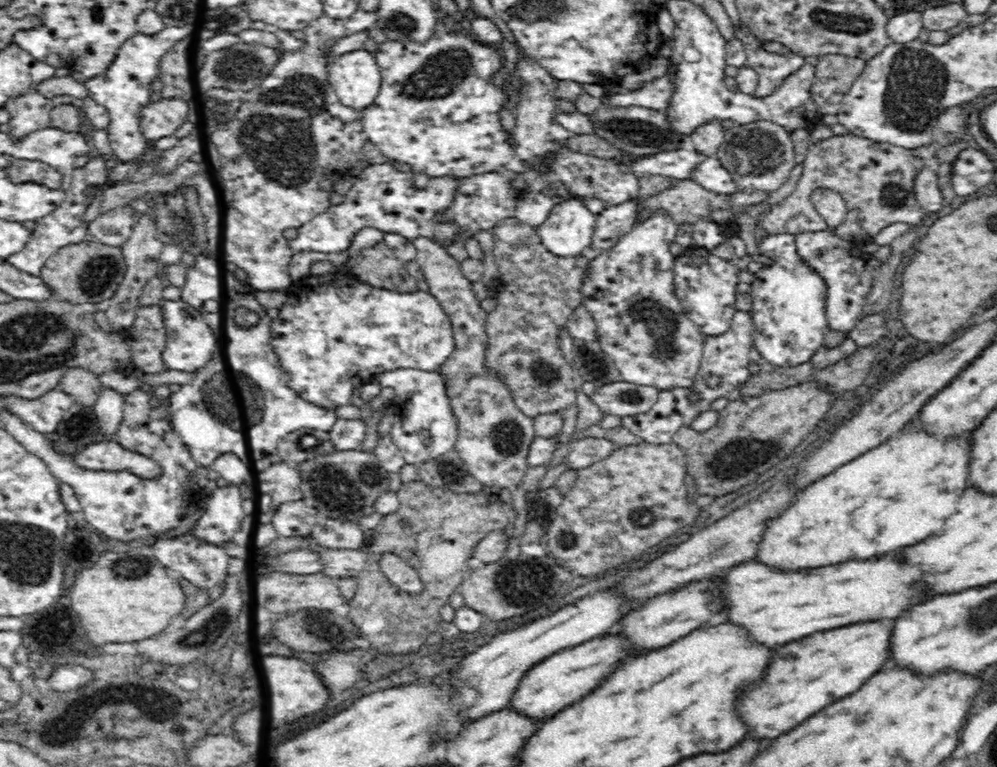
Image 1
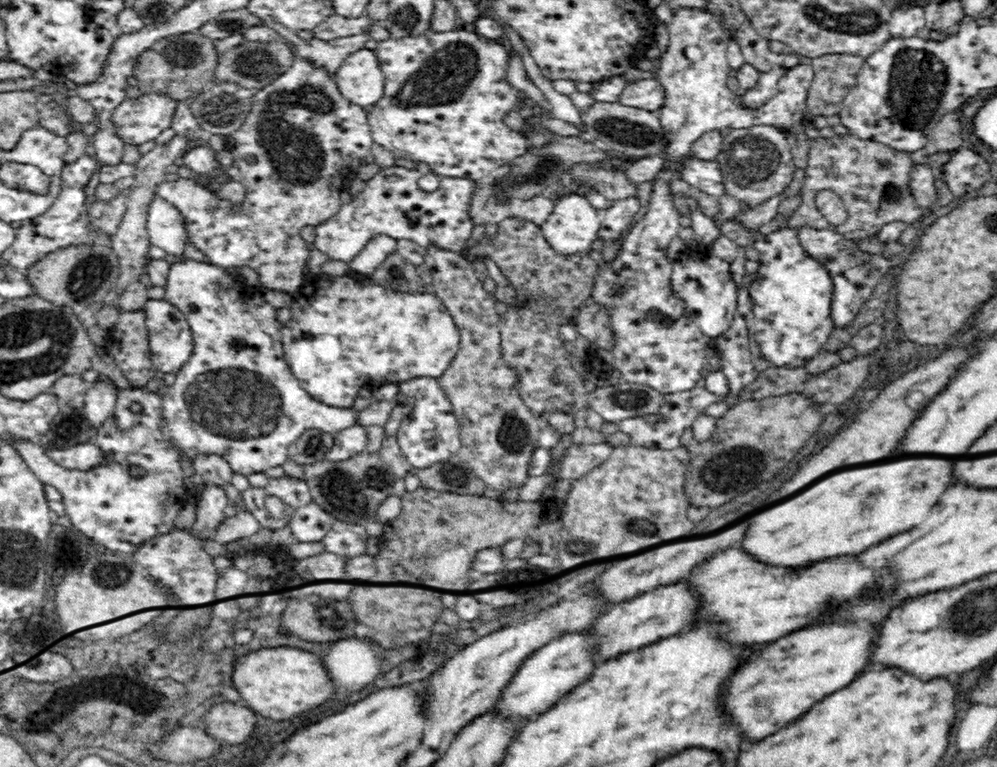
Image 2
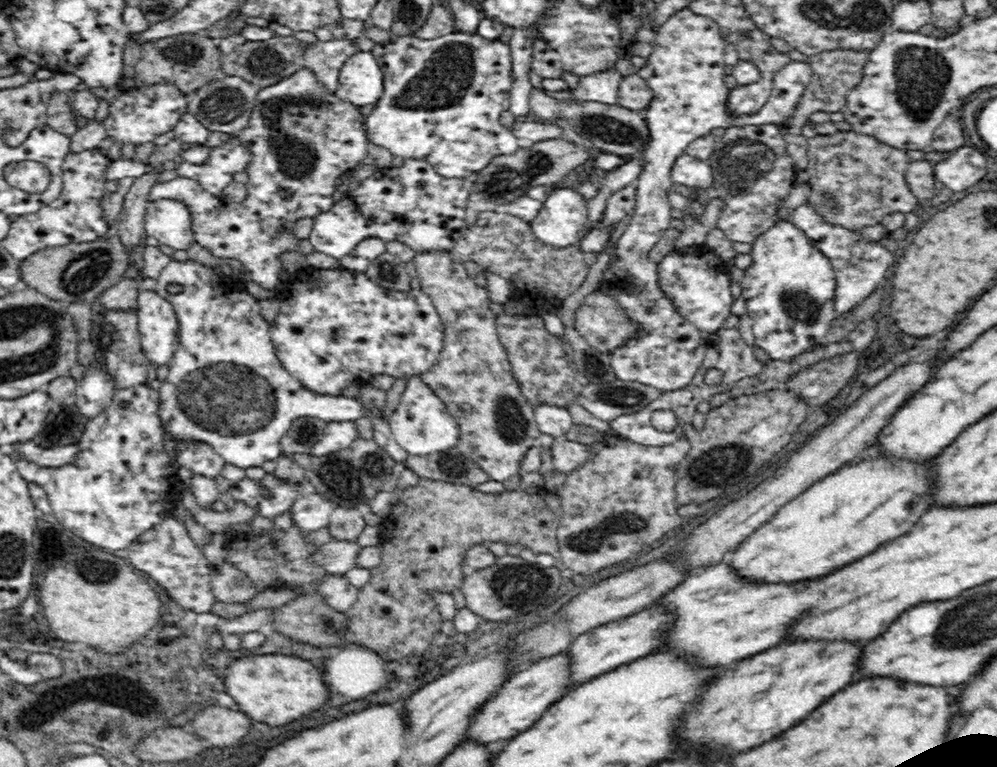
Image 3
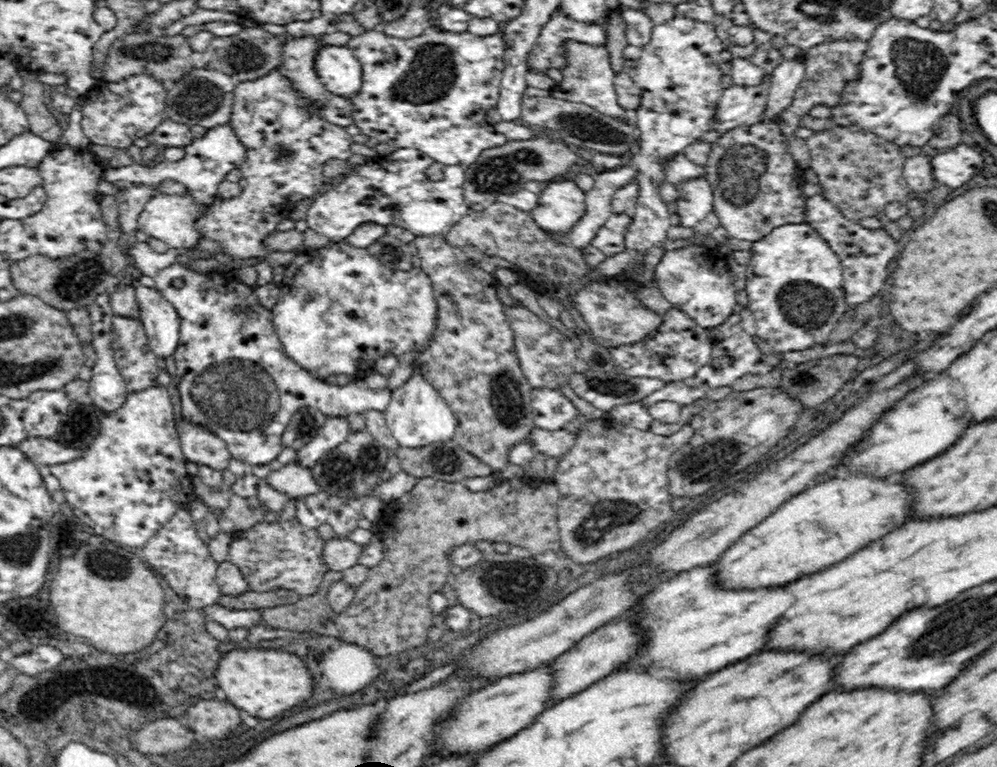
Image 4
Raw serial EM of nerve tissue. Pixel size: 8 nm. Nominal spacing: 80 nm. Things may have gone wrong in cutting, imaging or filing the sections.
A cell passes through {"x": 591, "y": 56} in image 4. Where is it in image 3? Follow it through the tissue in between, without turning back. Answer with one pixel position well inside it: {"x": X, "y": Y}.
{"x": 603, "y": 88}

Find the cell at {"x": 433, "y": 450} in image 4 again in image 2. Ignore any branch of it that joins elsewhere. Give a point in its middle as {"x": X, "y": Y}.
{"x": 454, "y": 476}

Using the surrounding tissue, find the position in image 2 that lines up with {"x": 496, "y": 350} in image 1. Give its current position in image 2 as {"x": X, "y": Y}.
{"x": 504, "y": 354}

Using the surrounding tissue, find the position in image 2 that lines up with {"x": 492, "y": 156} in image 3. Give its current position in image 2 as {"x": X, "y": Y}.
{"x": 498, "y": 155}

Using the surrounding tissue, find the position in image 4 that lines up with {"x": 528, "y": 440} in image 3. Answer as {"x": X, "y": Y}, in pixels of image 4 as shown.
{"x": 528, "y": 432}

